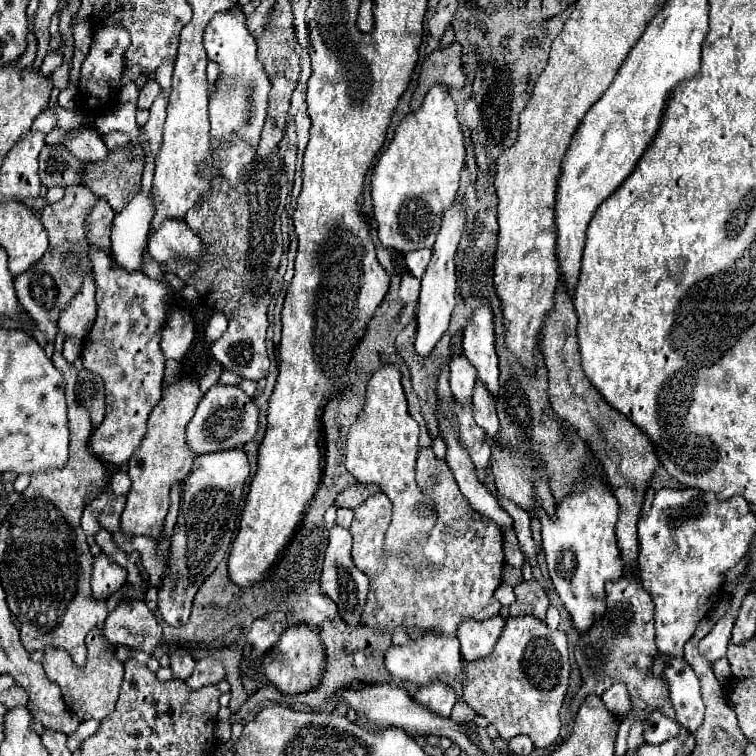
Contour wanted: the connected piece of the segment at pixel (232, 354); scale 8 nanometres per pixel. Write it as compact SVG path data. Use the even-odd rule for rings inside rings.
M271 290L263 294L263 298L255 298L255 294L243 294L243 302L239 310L235 310L229 320L227 332L213 344L211 354L215 360L229 372L235 372L241 378L259 382L269 374L269 356L265 348L265 332L267 332L267 306L271 300Z

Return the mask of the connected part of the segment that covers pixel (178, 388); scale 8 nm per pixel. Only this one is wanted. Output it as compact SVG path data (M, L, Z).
M181 376L177 378L177 382L163 388L163 398L149 416L145 440L129 460L129 476L133 486L127 494L127 504L121 514L121 530L125 534L161 534L169 508L169 490L177 480L183 480L189 474L189 468L195 458L195 454L185 444L185 428L193 418L201 396L203 394L199 390L199 382L191 380L189 376Z

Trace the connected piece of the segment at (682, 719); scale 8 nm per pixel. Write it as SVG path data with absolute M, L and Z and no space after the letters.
M663 654L661 658L669 664L663 678L669 686L671 702L675 708L675 720L693 734L701 726L703 710L705 710L699 692L699 680L685 660L669 658Z

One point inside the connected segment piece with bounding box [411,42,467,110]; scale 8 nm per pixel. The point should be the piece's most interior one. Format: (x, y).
(444, 67)

